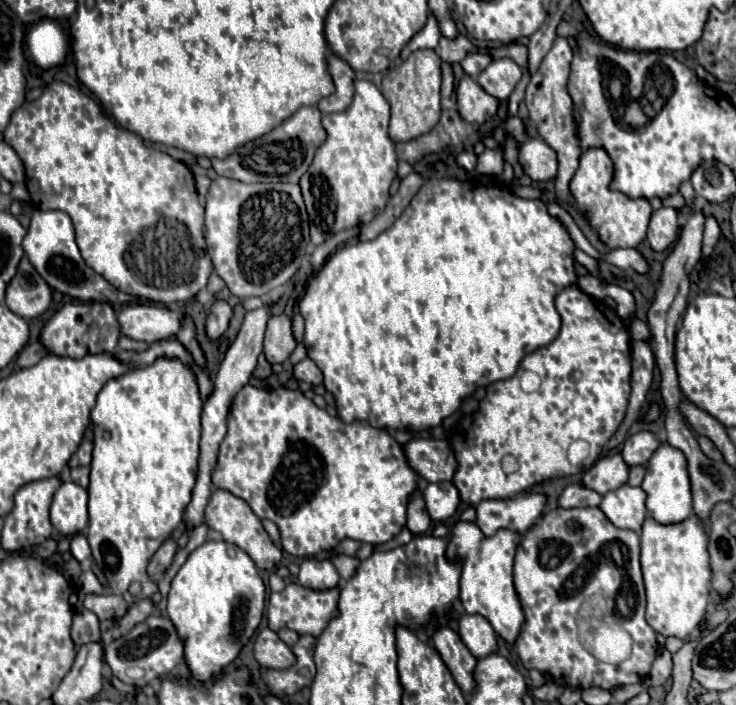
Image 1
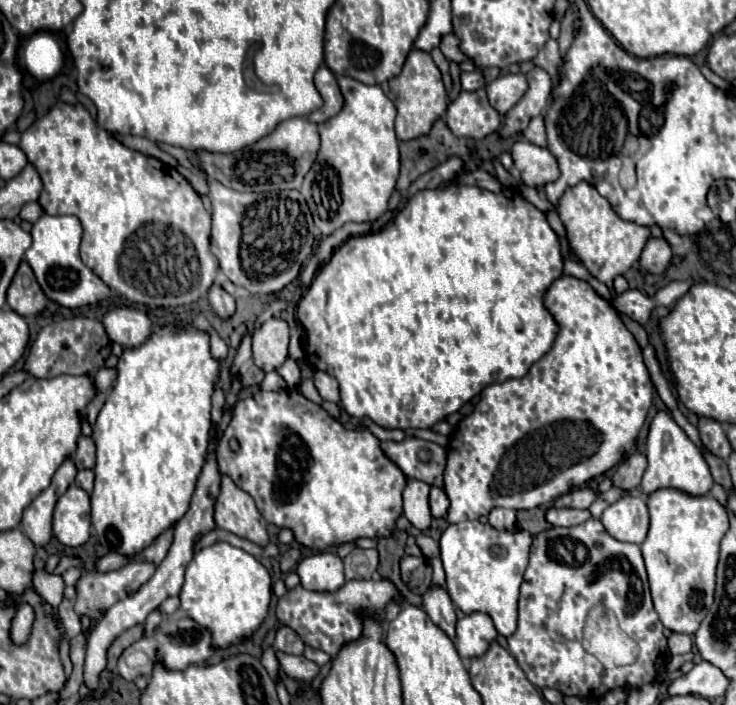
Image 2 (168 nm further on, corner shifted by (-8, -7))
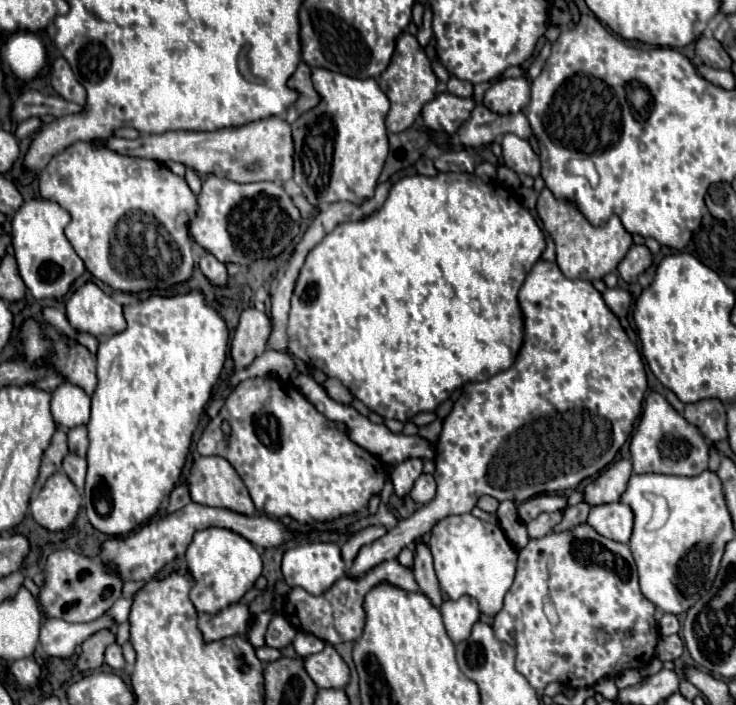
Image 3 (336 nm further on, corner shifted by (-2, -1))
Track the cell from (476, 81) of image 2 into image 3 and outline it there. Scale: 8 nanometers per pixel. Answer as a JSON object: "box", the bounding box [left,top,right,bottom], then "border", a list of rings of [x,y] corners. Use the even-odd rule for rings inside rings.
{"box":[448,77,472,97],"border":[[[450,77],[448,93],[456,95],[456,97],[470,97],[472,95],[472,83],[470,81],[460,81],[456,77]]]}

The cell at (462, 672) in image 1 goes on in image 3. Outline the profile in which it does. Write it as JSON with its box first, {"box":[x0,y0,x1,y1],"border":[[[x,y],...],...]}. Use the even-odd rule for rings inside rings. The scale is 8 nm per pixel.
{"box":[412,541,442,607],"border":[[[418,541],[414,545],[414,565],[412,565],[412,571],[414,571],[414,577],[420,585],[420,591],[424,595],[430,597],[430,601],[440,607],[442,605],[442,595],[440,595],[440,585],[438,585],[438,577],[434,573],[434,567],[432,567],[432,555],[430,555],[430,549],[426,543]]]}

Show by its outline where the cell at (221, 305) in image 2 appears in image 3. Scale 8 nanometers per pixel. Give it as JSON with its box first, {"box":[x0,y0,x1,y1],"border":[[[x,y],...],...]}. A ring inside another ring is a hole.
{"box":[198,253,228,287],"border":[[[202,253],[202,257],[198,259],[198,263],[200,263],[202,273],[204,273],[214,285],[218,285],[218,287],[226,285],[228,273],[226,273],[226,265],[224,265],[222,261],[214,259],[214,255],[210,255],[210,253]]]}

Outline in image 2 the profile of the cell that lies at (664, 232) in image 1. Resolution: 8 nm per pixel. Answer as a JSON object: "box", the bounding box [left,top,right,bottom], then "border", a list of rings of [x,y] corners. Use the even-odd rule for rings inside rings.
{"box":[640,237,672,273],"border":[[[650,237],[642,257],[640,257],[640,265],[644,271],[648,273],[662,273],[672,259],[672,247],[664,237]]]}

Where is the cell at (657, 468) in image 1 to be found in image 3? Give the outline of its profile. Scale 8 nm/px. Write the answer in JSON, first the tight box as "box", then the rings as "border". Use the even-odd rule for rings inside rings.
{"box":[630,391,708,475],"border":[[[656,391],[646,397],[644,413],[630,441],[634,473],[666,473],[666,475],[700,475],[708,467],[708,443],[704,435],[688,423],[676,409]]]}

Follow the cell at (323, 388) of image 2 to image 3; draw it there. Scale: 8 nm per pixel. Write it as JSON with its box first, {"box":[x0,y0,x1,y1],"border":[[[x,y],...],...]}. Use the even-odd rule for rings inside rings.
{"box":[324,379,354,403],"border":[[[328,379],[324,383],[324,387],[326,387],[328,395],[338,403],[350,403],[354,399],[354,395],[350,395],[350,391],[346,391],[346,387],[338,379]]]}

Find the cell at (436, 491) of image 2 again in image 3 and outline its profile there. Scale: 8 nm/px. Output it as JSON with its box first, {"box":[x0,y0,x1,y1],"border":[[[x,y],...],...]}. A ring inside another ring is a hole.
{"box":[410,473,436,503],"border":[[[422,473],[416,481],[414,481],[414,487],[410,489],[410,497],[416,501],[416,503],[430,503],[434,497],[436,497],[436,481],[430,473]]]}

